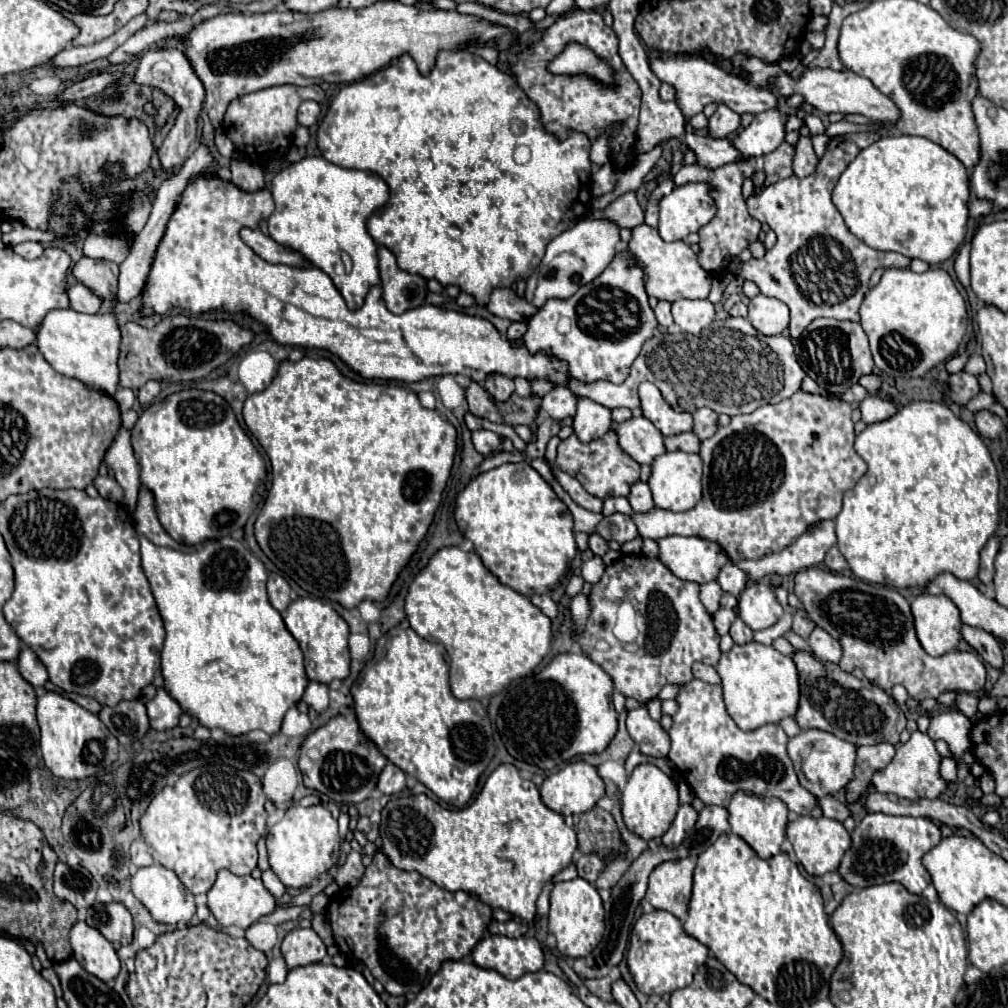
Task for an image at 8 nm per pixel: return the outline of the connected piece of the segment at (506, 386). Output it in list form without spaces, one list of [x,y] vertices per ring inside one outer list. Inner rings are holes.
[[[489,375],[489,379],[485,379],[483,387],[485,387],[485,389],[491,393],[491,397],[497,399],[497,401],[509,399],[511,393],[515,391],[513,381],[511,381],[509,377],[505,377],[505,375]]]

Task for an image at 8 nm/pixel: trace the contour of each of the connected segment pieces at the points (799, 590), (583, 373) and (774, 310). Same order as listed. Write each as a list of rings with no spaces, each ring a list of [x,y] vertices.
[[[809,567],[795,575],[795,595],[803,603],[807,619],[841,643],[843,657],[837,663],[841,671],[853,673],[861,669],[867,679],[887,693],[899,683],[907,689],[909,697],[921,701],[939,697],[945,691],[979,693],[985,685],[985,665],[977,655],[957,649],[941,657],[925,653],[915,635],[909,601],[897,589]]]
[[[629,249],[619,251],[597,279],[581,285],[569,299],[549,299],[529,319],[529,329],[523,335],[525,349],[565,361],[569,375],[581,383],[601,379],[623,383],[643,343],[649,341],[659,327],[647,303],[643,275],[645,271],[633,253]]]
[[[757,295],[749,303],[749,321],[763,335],[779,335],[789,325],[789,307],[779,299]]]

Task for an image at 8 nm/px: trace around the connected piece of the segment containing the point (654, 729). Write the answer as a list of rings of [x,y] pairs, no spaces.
[[[643,705],[627,713],[627,731],[643,755],[665,757],[669,753],[669,733],[659,721],[649,717],[649,711]]]

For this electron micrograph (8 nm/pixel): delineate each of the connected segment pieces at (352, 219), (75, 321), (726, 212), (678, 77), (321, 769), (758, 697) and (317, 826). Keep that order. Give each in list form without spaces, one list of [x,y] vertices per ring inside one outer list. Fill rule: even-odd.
[[[305,157],[279,171],[272,181],[271,193],[275,211],[269,217],[269,235],[279,245],[285,245],[309,259],[313,267],[325,271],[351,311],[359,309],[367,291],[379,285],[377,243],[367,233],[367,219],[389,199],[387,183],[371,171],[343,169],[323,157]],[[341,251],[353,259],[353,271],[345,273]]]
[[[55,309],[49,311],[37,331],[37,347],[41,349],[47,363],[61,375],[79,379],[85,387],[101,391],[103,395],[113,397],[119,389],[119,345],[121,331],[115,313],[85,315],[73,309]]]
[[[747,159],[747,161],[733,161],[729,165],[723,165],[719,169],[713,171],[713,179],[711,179],[711,197],[717,203],[717,215],[699,231],[699,263],[707,273],[723,273],[725,271],[725,255],[739,255],[745,247],[749,247],[751,241],[755,241],[759,237],[761,231],[761,223],[757,219],[753,219],[747,213],[745,207],[745,199],[741,195],[741,185],[747,177],[753,177],[757,171],[757,163],[759,159]]]
[[[653,51],[651,53],[651,69],[661,81],[665,81],[677,89],[677,105],[681,107],[685,119],[693,117],[695,113],[701,113],[703,107],[709,103],[725,103],[729,109],[737,111],[739,115],[741,113],[759,115],[763,111],[777,109],[777,95],[773,91],[755,87],[755,85],[743,81],[739,75],[727,73],[721,67],[717,67],[715,63],[709,63],[701,57],[689,59],[683,55],[663,55],[661,51]]]
[[[354,713],[337,715],[311,735],[301,745],[299,769],[303,773],[305,787],[319,791],[329,801],[337,803],[359,803],[369,797],[377,787],[379,773],[383,771],[387,759],[381,755],[377,745],[365,737]]]
[[[761,643],[735,645],[729,653],[723,653],[717,665],[717,673],[723,681],[725,705],[733,721],[743,731],[755,731],[767,723],[779,723],[785,717],[797,713],[799,703],[799,671],[791,657],[781,655],[773,647]]]
[[[321,805],[289,807],[283,819],[269,829],[267,851],[269,851],[269,865],[285,887],[293,889],[309,887],[313,879],[317,879],[319,875],[327,873],[331,867],[337,865],[339,859],[337,819],[333,819],[331,813]]]

